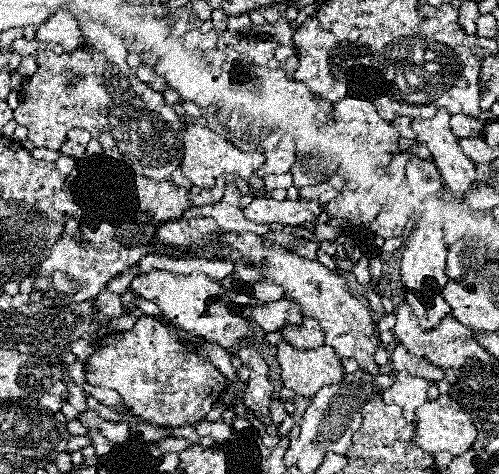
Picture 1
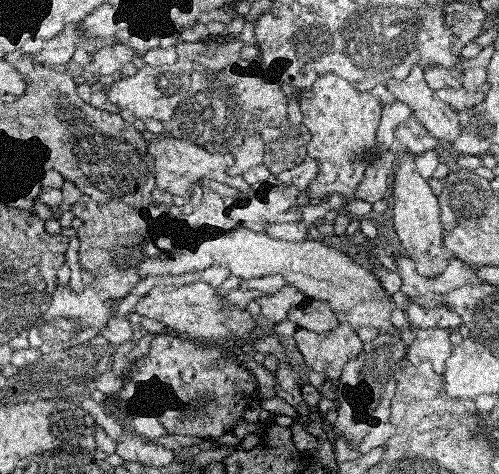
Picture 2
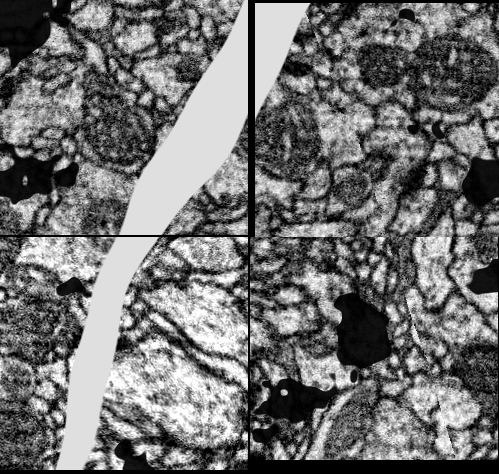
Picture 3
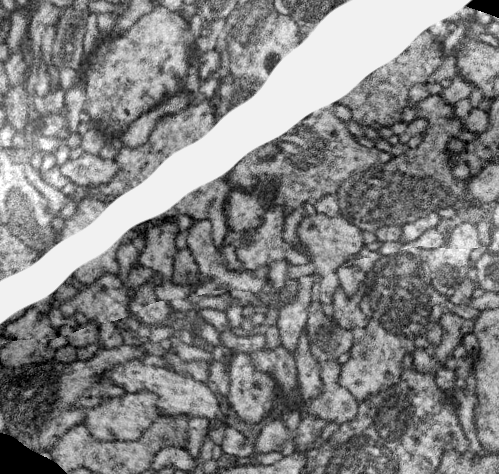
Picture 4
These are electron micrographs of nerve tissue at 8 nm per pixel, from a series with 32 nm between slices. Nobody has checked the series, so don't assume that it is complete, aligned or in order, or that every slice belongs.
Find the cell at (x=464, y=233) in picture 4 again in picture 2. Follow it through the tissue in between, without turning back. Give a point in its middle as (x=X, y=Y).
(x=107, y=62)

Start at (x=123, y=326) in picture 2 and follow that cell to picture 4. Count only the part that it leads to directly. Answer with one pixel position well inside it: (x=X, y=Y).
(x=210, y=62)

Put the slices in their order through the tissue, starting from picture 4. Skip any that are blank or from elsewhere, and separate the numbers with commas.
4, 3, 1, 2

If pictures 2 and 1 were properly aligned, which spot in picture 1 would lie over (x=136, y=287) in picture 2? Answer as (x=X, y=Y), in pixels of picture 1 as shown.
(x=135, y=262)

